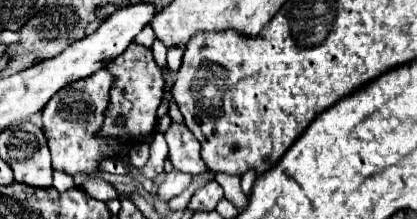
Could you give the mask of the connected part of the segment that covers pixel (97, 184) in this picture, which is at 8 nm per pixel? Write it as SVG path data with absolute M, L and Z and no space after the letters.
M97 176L89 177L82 188L93 198L103 202L115 199L118 196L111 184Z

